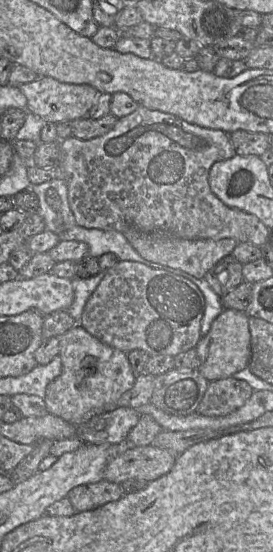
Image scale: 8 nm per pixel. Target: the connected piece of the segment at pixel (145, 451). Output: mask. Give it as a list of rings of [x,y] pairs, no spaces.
[[[153,445],[125,447],[107,464],[104,479],[118,484],[128,479],[153,481],[172,469],[177,456]]]

